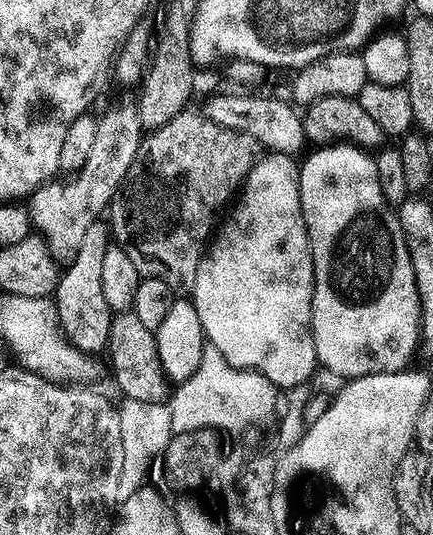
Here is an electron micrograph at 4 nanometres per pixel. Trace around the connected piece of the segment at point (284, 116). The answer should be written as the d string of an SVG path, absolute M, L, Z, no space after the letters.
M215 93L204 103L201 113L213 123L217 123L217 127L249 135L259 142L264 150L295 155L298 154L298 149L305 145L303 119L286 100L284 101L274 101L271 97L238 97L235 93Z

